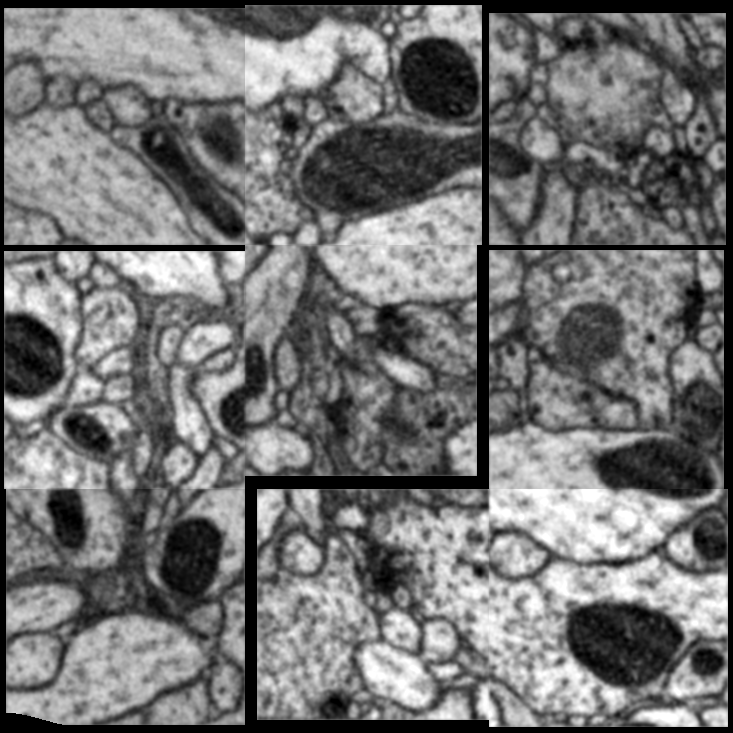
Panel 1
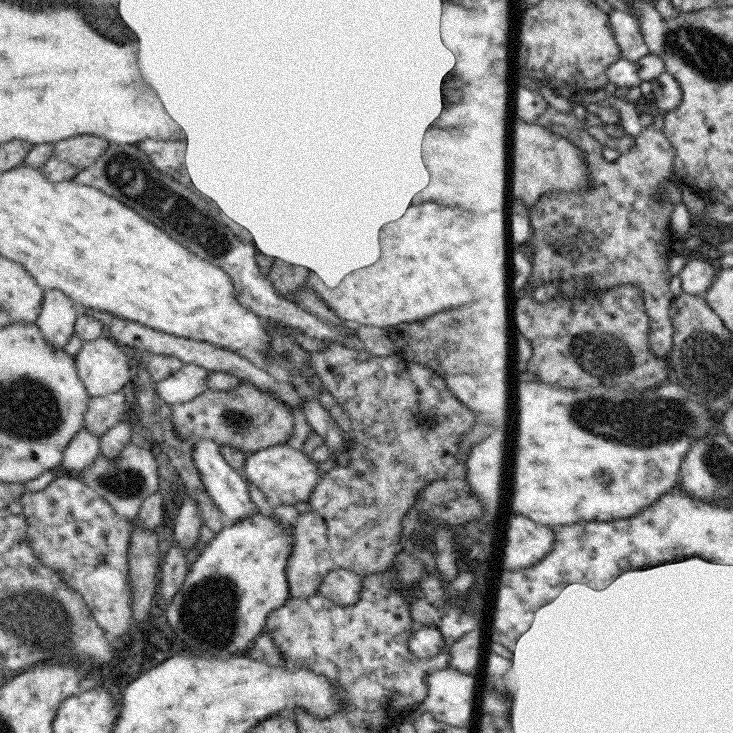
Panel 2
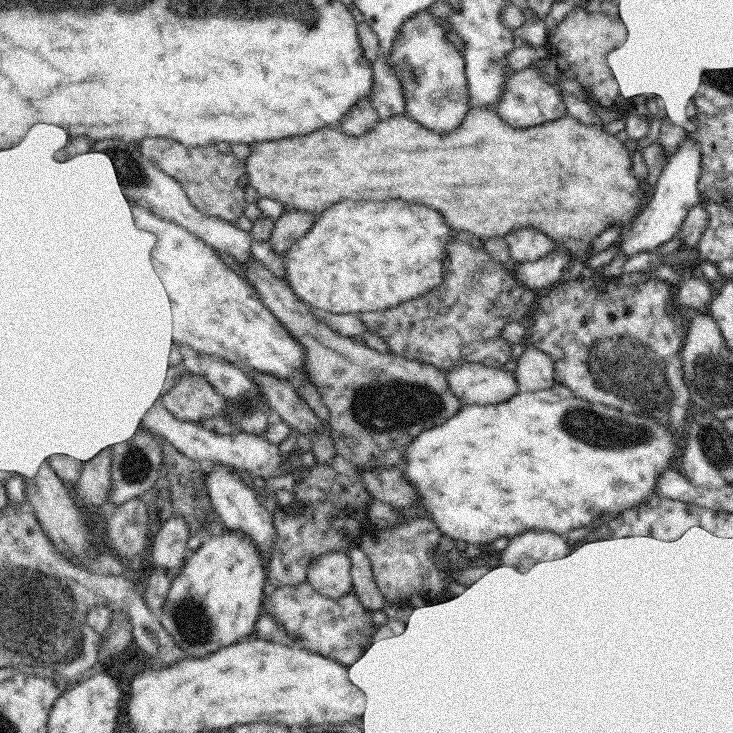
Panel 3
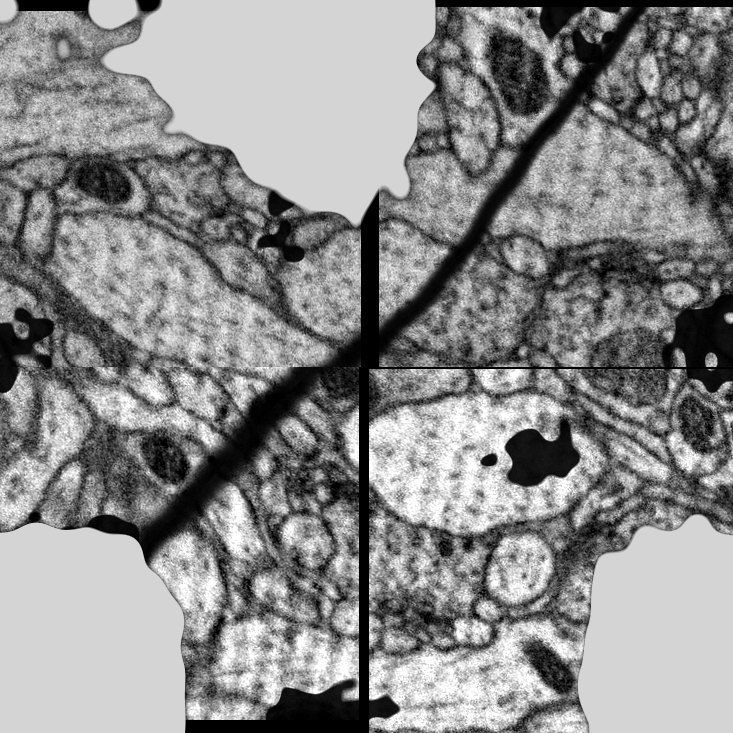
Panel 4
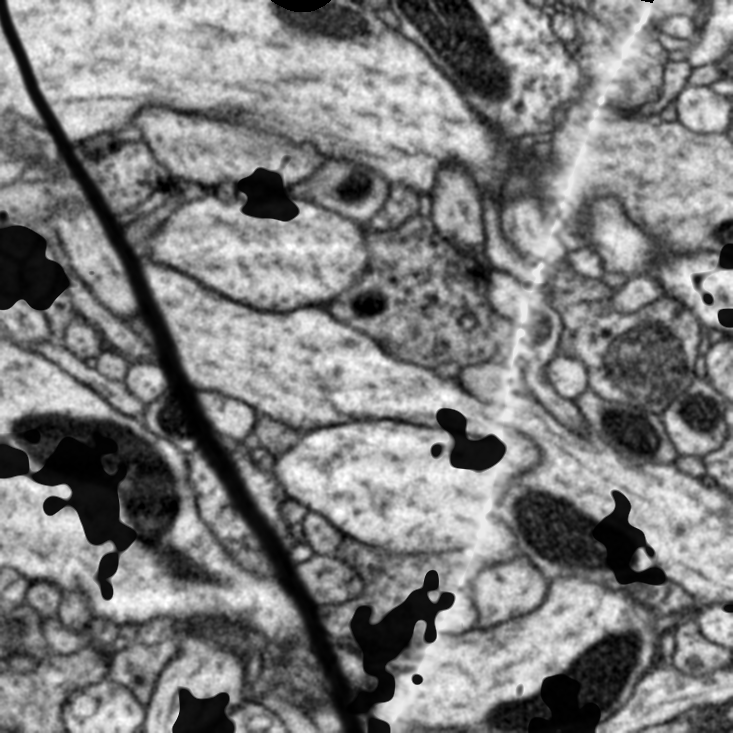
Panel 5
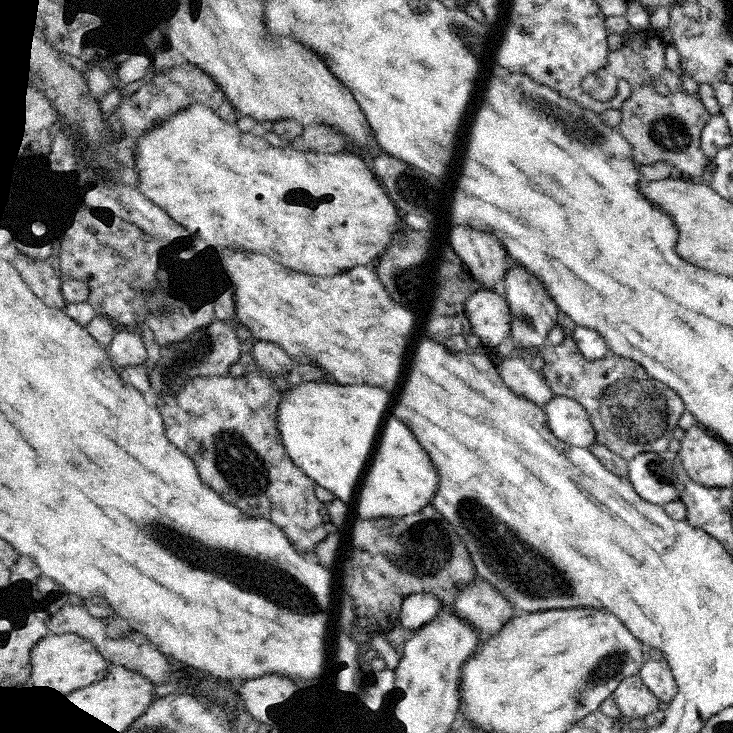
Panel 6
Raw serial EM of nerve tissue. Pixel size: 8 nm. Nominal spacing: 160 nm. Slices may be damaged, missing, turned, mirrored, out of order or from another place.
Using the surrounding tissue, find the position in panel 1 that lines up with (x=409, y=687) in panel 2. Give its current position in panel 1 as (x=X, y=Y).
(x=361, y=665)

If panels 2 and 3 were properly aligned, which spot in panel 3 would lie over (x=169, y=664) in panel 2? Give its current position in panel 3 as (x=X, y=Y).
(x=162, y=656)

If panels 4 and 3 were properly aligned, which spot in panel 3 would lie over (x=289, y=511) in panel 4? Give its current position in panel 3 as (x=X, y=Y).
(x=322, y=545)

